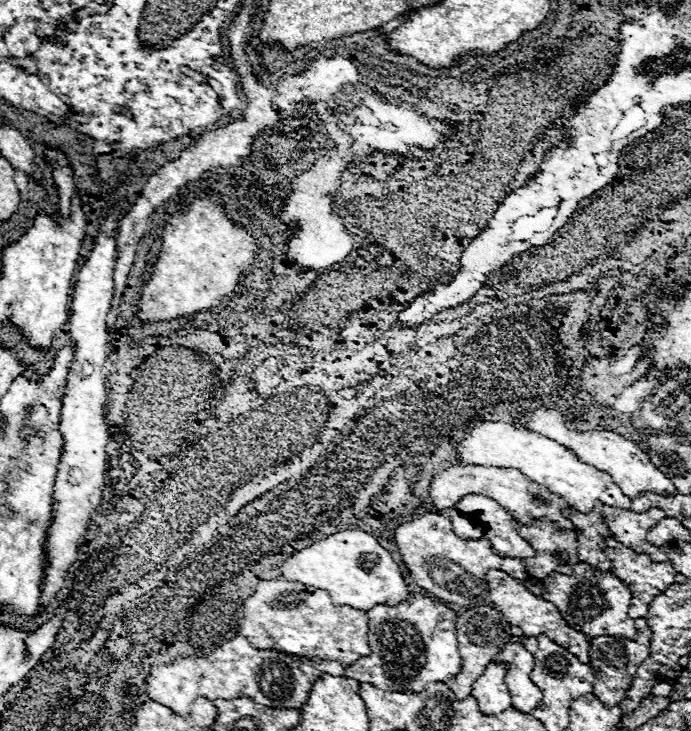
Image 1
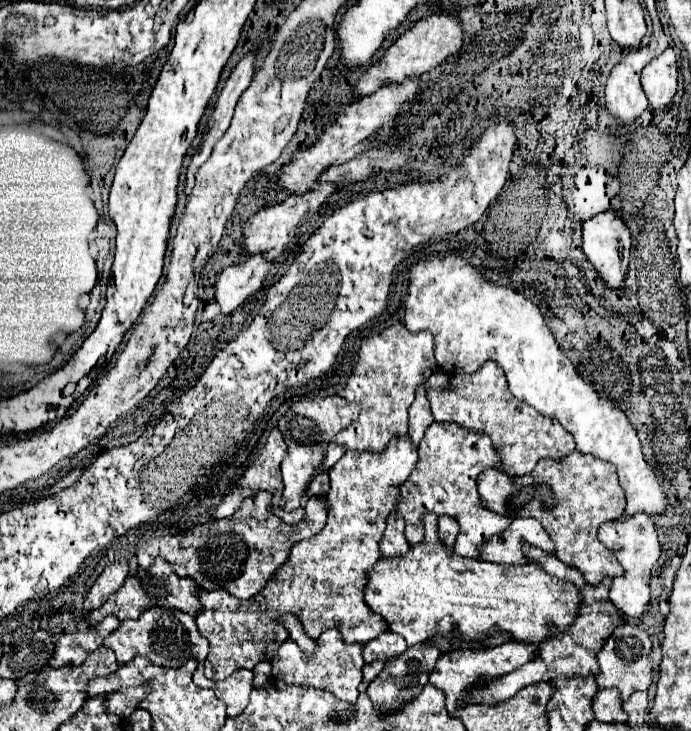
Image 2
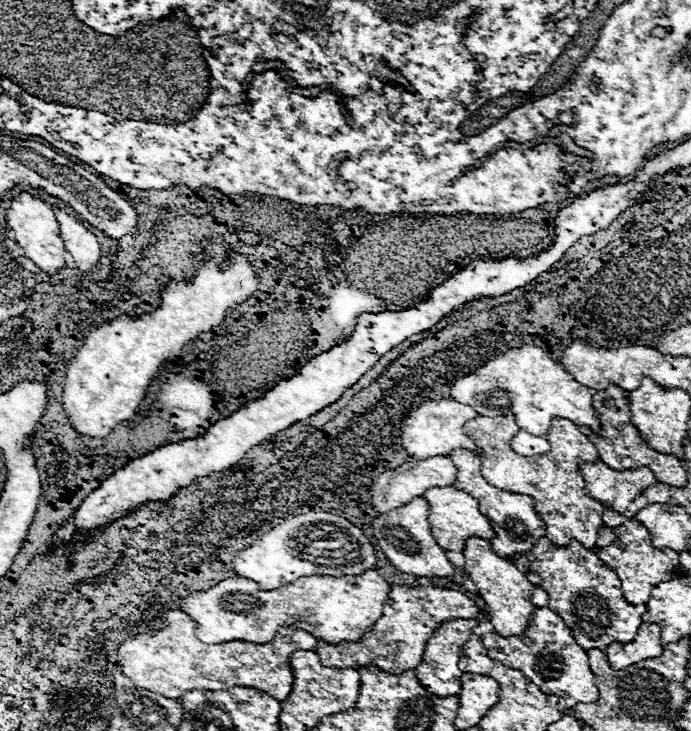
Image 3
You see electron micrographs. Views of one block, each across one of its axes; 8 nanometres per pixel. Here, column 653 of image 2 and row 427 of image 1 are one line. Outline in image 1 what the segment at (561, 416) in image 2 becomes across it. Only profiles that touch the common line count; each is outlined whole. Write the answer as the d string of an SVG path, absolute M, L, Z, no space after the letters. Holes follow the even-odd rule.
M480 422L472 426L470 432L466 432L466 438L456 446L458 458L462 464L480 464L480 466L498 466L498 468L516 468L524 476L528 476L532 482L544 486L552 494L560 494L574 510L578 512L590 512L596 502L602 502L606 506L628 510L630 498L622 494L620 486L612 482L612 478L594 466L588 466L580 462L572 450L558 444L556 440L550 440L546 436L520 430L506 422Z

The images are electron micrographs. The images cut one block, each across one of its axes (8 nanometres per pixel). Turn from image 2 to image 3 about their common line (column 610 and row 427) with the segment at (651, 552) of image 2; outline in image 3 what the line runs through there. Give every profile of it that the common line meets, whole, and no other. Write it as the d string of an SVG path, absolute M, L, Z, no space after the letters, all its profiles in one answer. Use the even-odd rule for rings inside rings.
M522 346L498 354L472 374L456 380L450 398L470 404L482 416L512 414L522 430L536 436L546 436L554 418L568 418L578 426L590 428L594 434L600 430L600 416L592 406L592 388L574 380L540 346Z

